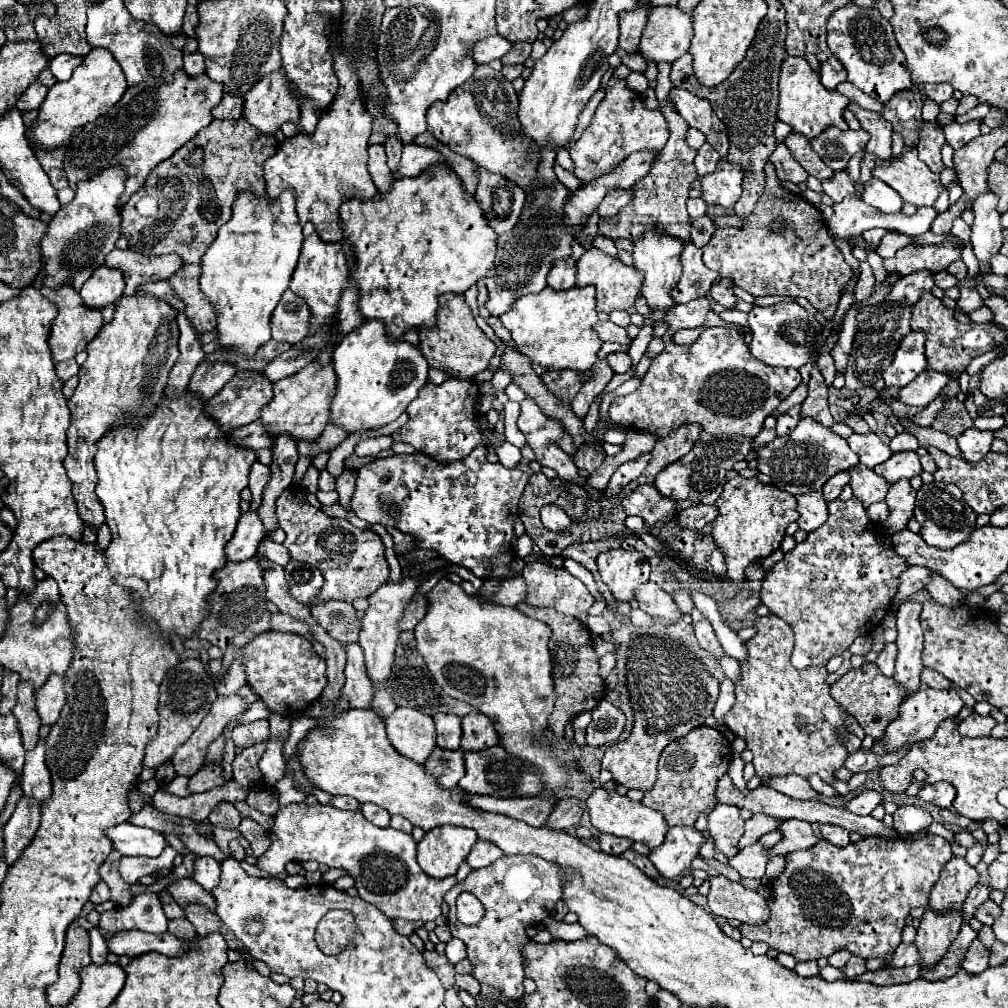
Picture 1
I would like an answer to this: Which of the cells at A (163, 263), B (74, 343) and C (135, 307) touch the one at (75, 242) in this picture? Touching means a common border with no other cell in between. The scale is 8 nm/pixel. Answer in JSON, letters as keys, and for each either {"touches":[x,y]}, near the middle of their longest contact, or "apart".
{"A":{"touches":[106,255]},"B":{"touches":[60,286]},"C":"apart"}

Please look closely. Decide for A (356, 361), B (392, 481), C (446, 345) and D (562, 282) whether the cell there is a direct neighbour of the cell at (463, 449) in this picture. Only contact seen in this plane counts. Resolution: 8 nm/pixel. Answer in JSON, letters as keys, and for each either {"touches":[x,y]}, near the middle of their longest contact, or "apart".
{"A":{"touches":[415,396]},"B":{"touches":[448,461]},"C":{"touches":[460,379]},"D":"apart"}

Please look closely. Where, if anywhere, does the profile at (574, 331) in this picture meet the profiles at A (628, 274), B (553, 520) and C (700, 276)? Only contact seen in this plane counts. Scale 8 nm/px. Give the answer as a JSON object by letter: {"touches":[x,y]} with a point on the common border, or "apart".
{"A":{"touches":[594,294]},"B":"apart","C":"apart"}

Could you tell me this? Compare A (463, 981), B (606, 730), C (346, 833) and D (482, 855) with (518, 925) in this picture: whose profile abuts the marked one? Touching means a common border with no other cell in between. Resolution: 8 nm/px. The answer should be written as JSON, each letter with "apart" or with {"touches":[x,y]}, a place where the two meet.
{"A":{"touches":[476,979]},"B":"apart","C":{"touches":[448,891]},"D":{"touches":[488,865]}}

